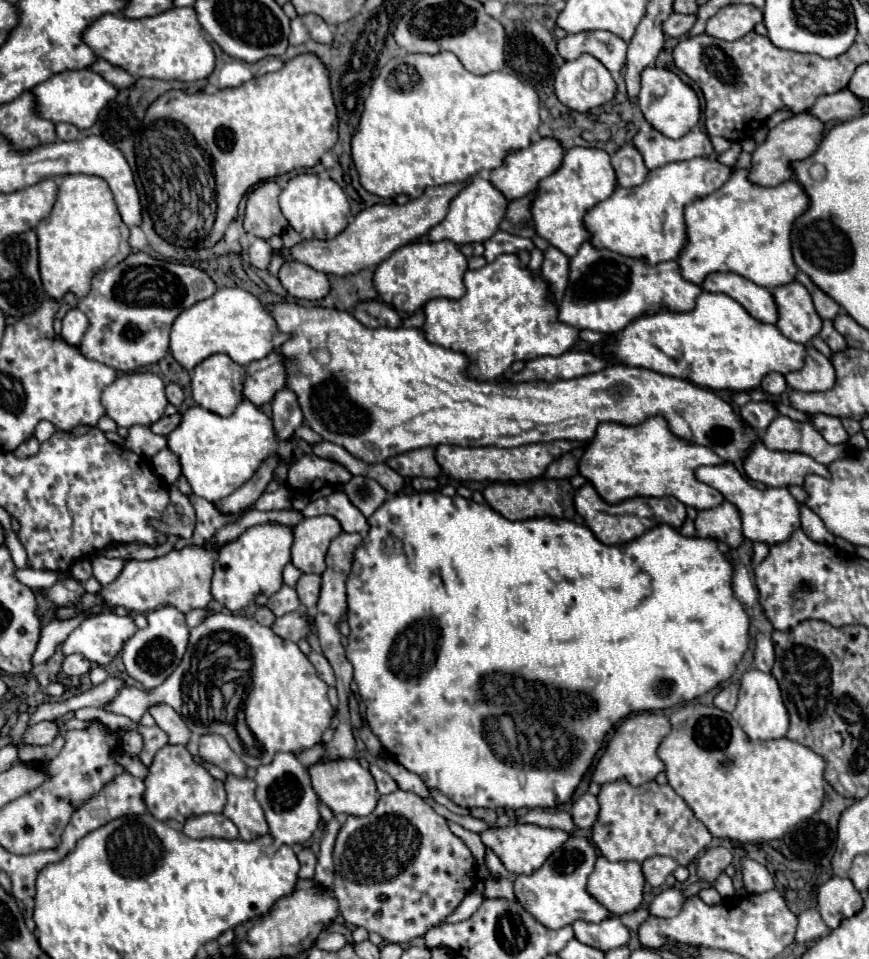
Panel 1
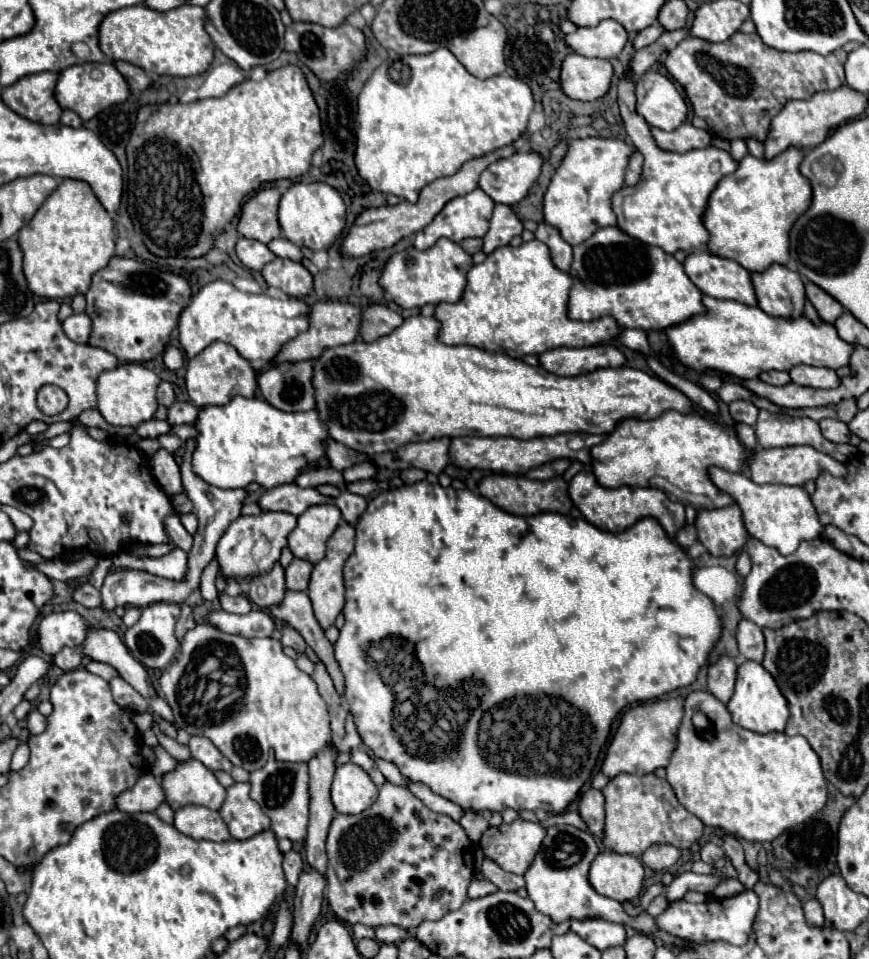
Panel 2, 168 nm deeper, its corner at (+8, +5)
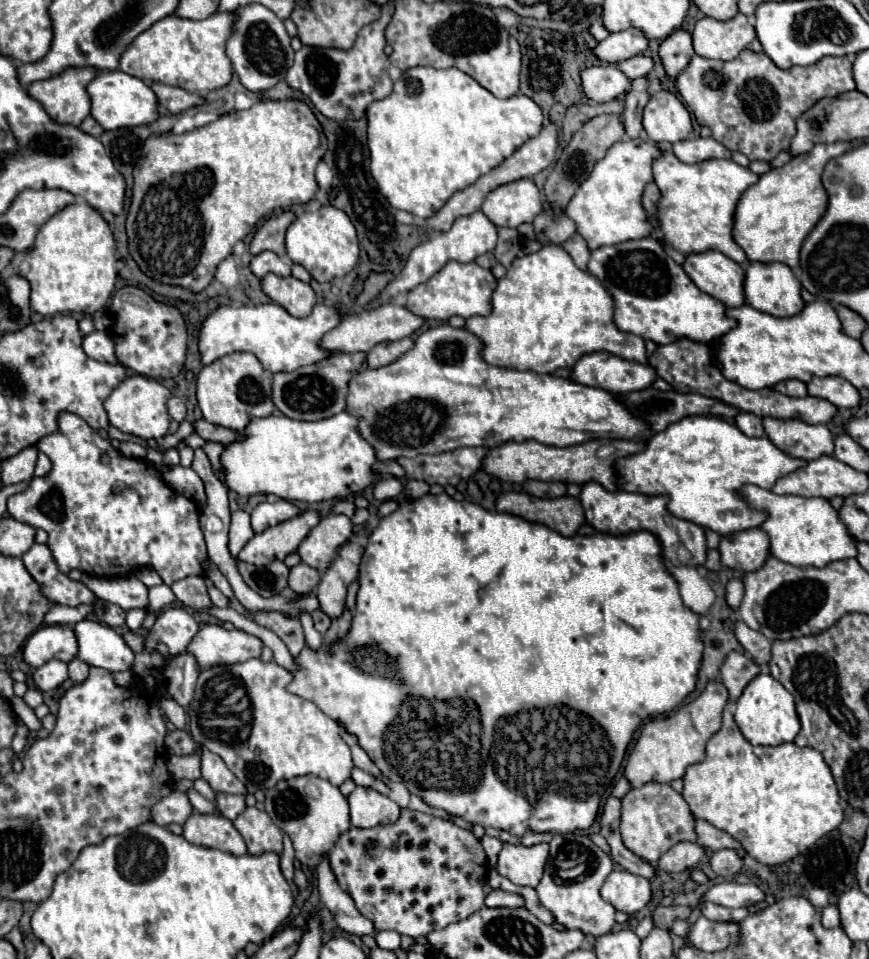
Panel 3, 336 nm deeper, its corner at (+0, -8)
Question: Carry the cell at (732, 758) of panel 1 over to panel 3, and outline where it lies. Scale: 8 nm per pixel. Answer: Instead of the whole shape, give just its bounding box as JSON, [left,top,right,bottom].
[682,708,844,866]

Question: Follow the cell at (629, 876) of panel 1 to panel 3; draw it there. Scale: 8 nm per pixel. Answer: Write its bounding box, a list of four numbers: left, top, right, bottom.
[602,870,650,914]

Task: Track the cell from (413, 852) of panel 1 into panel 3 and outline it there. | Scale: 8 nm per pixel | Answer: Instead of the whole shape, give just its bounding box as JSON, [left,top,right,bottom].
[330,808,486,938]

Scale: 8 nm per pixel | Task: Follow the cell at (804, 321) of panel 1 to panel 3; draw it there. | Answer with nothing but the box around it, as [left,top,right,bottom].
[744,264,804,316]

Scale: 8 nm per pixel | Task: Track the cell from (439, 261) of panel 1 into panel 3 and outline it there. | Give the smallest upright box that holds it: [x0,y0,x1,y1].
[406,260,496,322]

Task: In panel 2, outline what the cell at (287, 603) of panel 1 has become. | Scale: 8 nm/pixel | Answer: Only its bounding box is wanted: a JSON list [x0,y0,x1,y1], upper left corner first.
[248,563,286,609]

